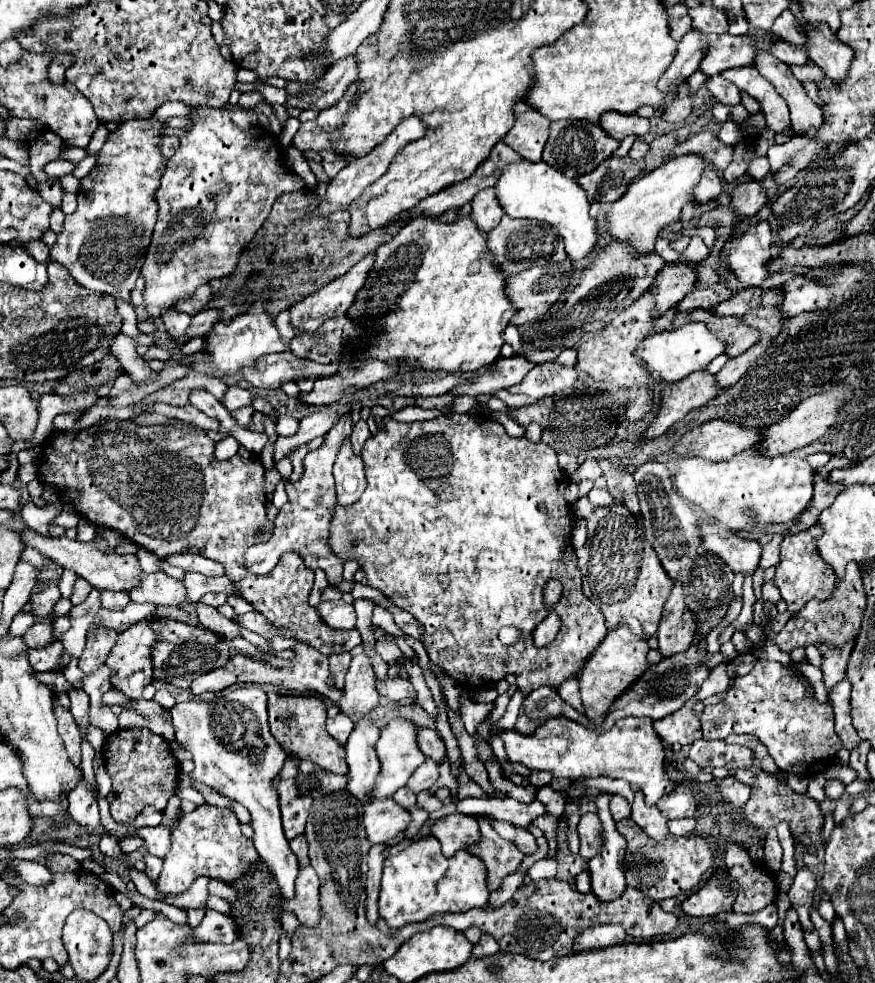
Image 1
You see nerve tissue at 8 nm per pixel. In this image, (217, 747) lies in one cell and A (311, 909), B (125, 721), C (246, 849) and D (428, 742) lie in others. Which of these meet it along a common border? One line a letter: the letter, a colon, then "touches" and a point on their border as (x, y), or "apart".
A: touches (294, 886)
B: touches (172, 723)
C: touches (255, 850)
D: apart

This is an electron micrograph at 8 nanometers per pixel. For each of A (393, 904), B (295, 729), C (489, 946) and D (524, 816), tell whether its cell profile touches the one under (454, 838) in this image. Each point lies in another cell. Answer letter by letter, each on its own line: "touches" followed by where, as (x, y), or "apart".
A: touches (441, 849)
B: apart
C: apart
D: touches (465, 813)

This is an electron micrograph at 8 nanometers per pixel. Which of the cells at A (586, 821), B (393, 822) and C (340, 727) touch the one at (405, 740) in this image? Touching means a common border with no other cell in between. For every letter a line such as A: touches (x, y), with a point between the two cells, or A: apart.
A: apart
B: touches (379, 799)
C: apart

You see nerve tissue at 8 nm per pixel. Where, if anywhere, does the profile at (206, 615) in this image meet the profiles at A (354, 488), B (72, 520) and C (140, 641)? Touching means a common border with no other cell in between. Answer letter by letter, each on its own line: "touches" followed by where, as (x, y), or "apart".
A: apart
B: apart
C: apart

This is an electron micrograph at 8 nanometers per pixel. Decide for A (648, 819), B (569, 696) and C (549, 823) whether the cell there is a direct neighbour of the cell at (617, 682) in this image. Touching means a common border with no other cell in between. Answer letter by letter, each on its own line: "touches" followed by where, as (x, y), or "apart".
A: apart
B: touches (579, 694)
C: apart

